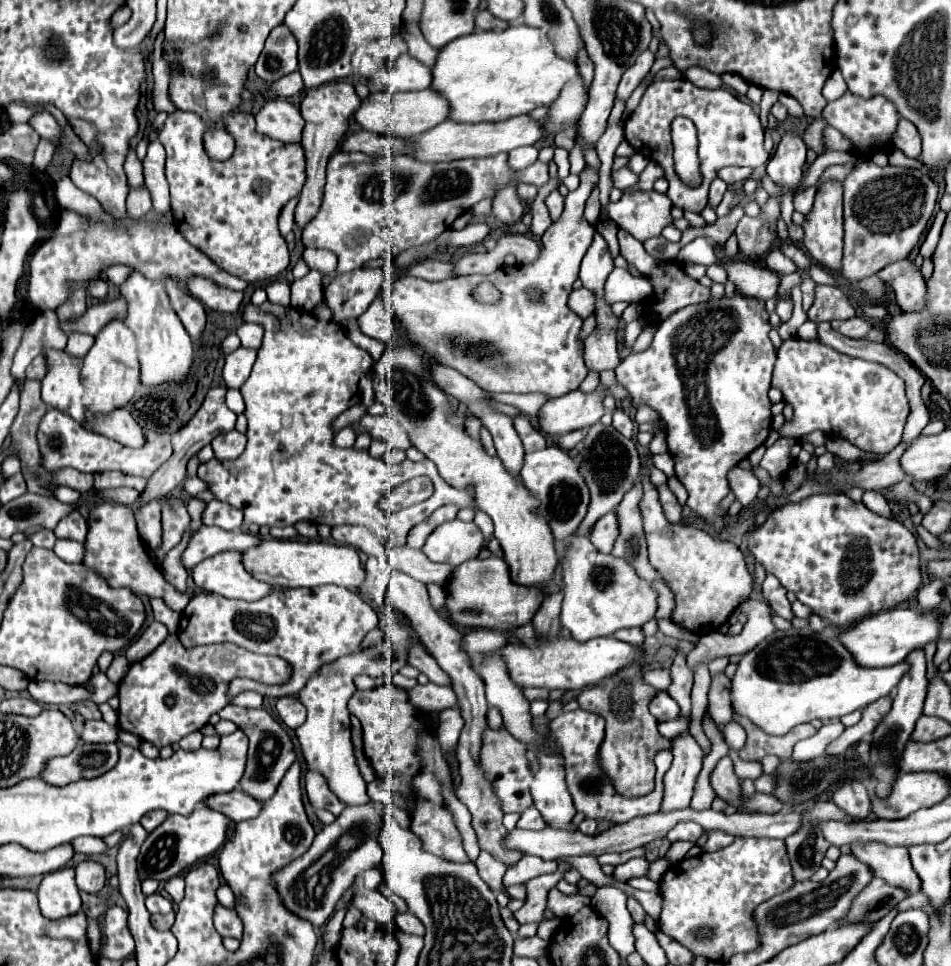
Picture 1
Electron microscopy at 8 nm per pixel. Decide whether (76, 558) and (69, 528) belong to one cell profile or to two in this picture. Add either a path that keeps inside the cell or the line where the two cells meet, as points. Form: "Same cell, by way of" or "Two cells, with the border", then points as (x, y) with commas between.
Two cells, with the border (57, 539), (63, 541), (73, 540), (84, 545)

